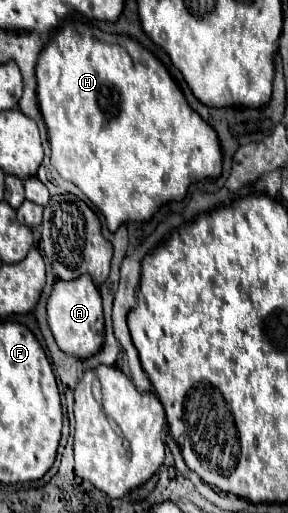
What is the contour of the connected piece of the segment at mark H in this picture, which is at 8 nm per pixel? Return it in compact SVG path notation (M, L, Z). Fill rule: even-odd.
M74 20L64 22L40 54L36 88L50 136L52 166L96 204L112 232L124 222L150 220L164 202L182 200L192 182L220 176L222 152L214 128L190 108L162 60L130 36L106 34Z

